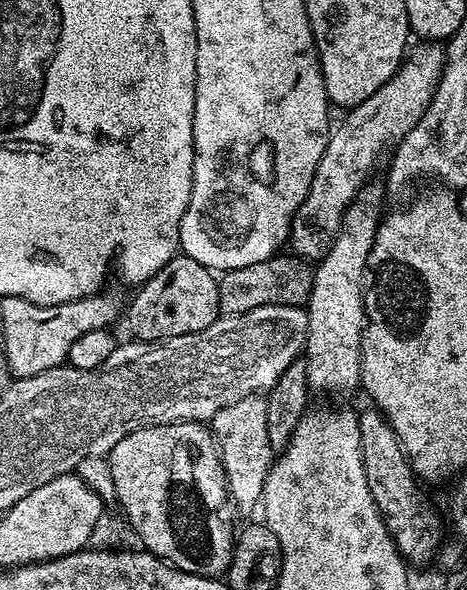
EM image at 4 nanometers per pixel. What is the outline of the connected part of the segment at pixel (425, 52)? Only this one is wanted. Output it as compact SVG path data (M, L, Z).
M420 41L417 47L405 54L400 68L396 70L396 75L378 93L366 97L362 105L351 108L348 115L340 124L335 124L334 130L329 134L328 144L322 153L322 161L318 161L318 169L314 173L314 181L310 181L310 189L298 209L294 213L292 222L292 233L290 236L291 254L305 261L319 261L334 245L334 241L340 232L340 226L344 220L346 209L350 201L360 192L360 188L373 178L372 170L376 167L376 162L383 157L384 151L391 149L395 143L400 143L412 130L415 129L416 123L424 119L424 114L428 111L432 99L437 98L436 87L440 84L440 79L444 76L444 65L446 62L446 51L439 42Z

